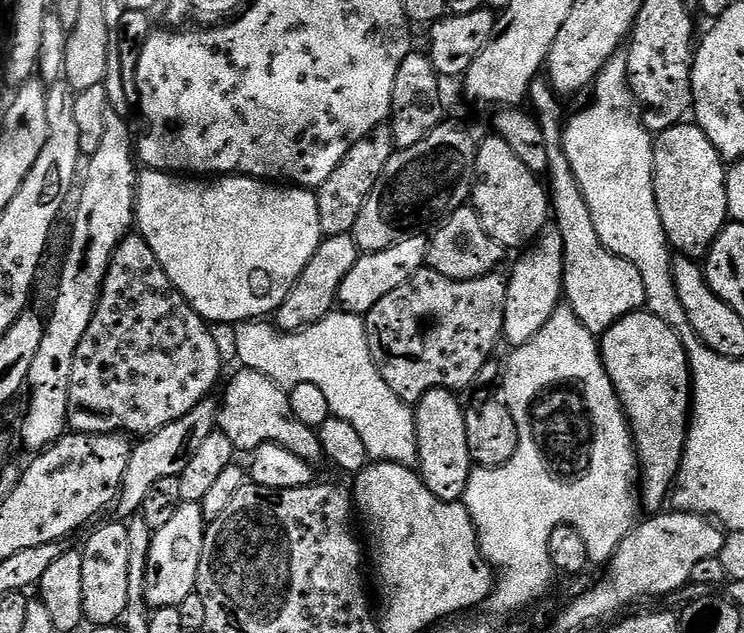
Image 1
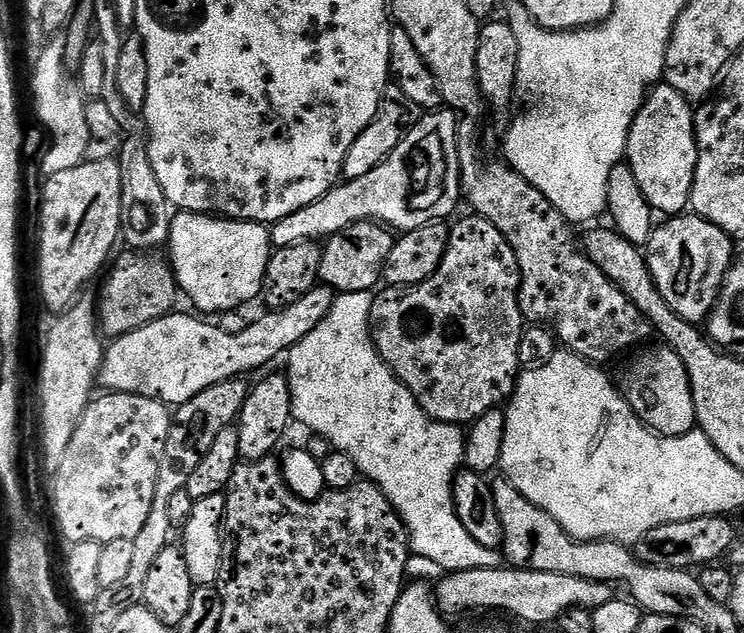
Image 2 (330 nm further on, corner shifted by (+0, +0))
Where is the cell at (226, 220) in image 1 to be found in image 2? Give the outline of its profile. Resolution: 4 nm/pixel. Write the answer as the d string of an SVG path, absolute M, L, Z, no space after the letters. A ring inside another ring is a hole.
M177 211L172 217L170 234L166 245L167 251L172 251L170 255L170 267L176 276L176 283L179 291L184 292L192 299L192 304L197 313L223 312L243 309L243 304L248 304L264 290L264 275L268 259L272 257L274 245L269 229L262 224L255 224L249 220L229 220L213 216L211 214L201 214L199 212Z

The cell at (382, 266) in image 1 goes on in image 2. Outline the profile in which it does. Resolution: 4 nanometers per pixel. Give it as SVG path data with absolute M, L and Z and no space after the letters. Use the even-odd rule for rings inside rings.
M317 286L311 288L298 302L294 302L285 308L268 310L265 316L253 319L242 334L226 334L219 323L207 324L207 319L199 315L191 314L187 316L181 310L173 310L167 316L158 318L146 326L142 326L133 332L127 332L124 336L117 336L105 347L104 361L100 367L98 384L101 389L109 392L125 392L126 394L142 394L146 398L161 400L163 404L169 406L179 406L190 402L194 394L202 394L206 386L218 386L218 382L226 382L243 377L244 372L252 372L255 368L260 368L263 364L271 362L275 356L283 357L292 351L294 345L302 342L326 314L334 306L337 293L327 286Z

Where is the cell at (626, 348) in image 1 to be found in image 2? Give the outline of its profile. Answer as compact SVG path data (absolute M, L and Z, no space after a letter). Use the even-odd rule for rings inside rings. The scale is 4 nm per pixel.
M659 347L637 351L637 356L625 366L620 380L618 376L618 387L624 401L632 407L632 413L645 428L657 436L684 436L693 431L696 424L690 378L686 374L686 366L682 366L682 358L678 358L670 347Z

